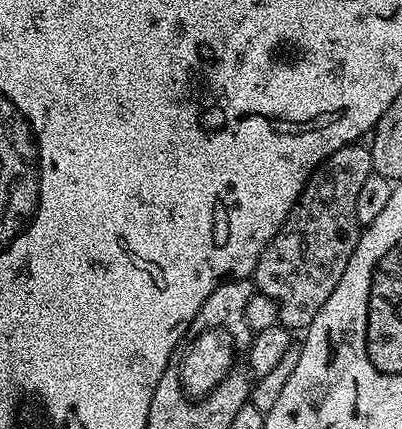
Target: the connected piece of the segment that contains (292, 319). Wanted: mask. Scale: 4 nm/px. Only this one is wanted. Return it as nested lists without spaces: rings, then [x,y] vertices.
[[[360,141],[338,149],[312,172],[286,221],[260,254],[254,287],[270,302],[277,303],[279,326],[293,333],[303,332],[318,317],[318,309],[326,305],[338,281],[342,281],[362,230],[354,213],[354,200],[366,177],[373,173],[371,150]]]

